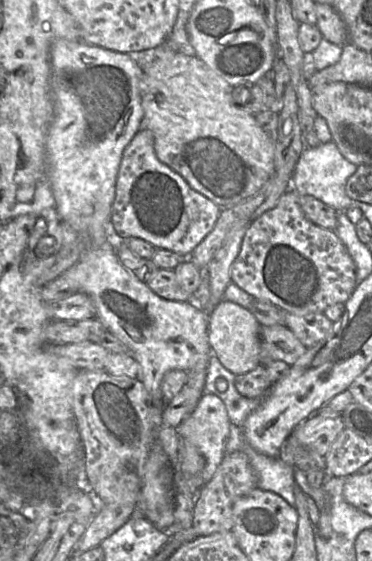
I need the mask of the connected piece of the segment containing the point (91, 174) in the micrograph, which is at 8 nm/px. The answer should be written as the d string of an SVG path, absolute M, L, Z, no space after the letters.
M56 39L52 42L49 51L50 63L50 94L54 106L54 115L50 123L47 140L46 140L46 167L47 174L51 186L53 196L56 201L57 211L59 216L68 223L76 231L83 233L88 238L88 249L82 254L79 260L67 269L63 274L65 277L75 283L75 287L79 293L86 294L93 306L95 307L95 316L106 327L107 331L111 332L119 340L121 340L129 349L133 357L141 366L142 382L148 392L151 394L155 402L162 407L165 407L164 397L161 393L161 383L163 377L171 370L183 370L191 372L193 370L201 370L208 366L211 357L213 356L212 349L209 343L208 330L208 315L201 309L197 303L191 304L189 302L179 302L166 300L155 294L147 283L140 281L131 271L125 268L119 260L116 249L116 235L111 224L112 205L115 198L116 179L122 159L123 151L142 128L143 107L140 94L140 83L142 77L142 69L138 63L133 59L133 56L125 53L115 52L101 47L88 44L84 41L71 41L67 39Z

